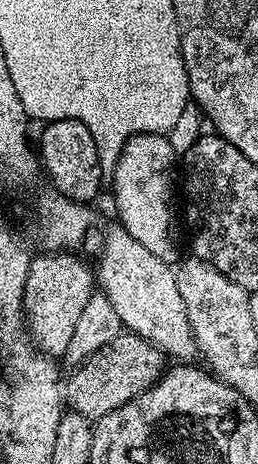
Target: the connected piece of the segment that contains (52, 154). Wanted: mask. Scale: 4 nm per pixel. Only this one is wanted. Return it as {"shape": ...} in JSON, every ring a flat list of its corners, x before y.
{"shape":[[50,120,41,132,41,152,39,148,39,164,45,167,49,180,60,195,68,200,76,200,79,204,89,204,97,196,101,188,101,163,99,150,95,150,95,138,91,138,91,130,83,126,83,122,74,120]]}

